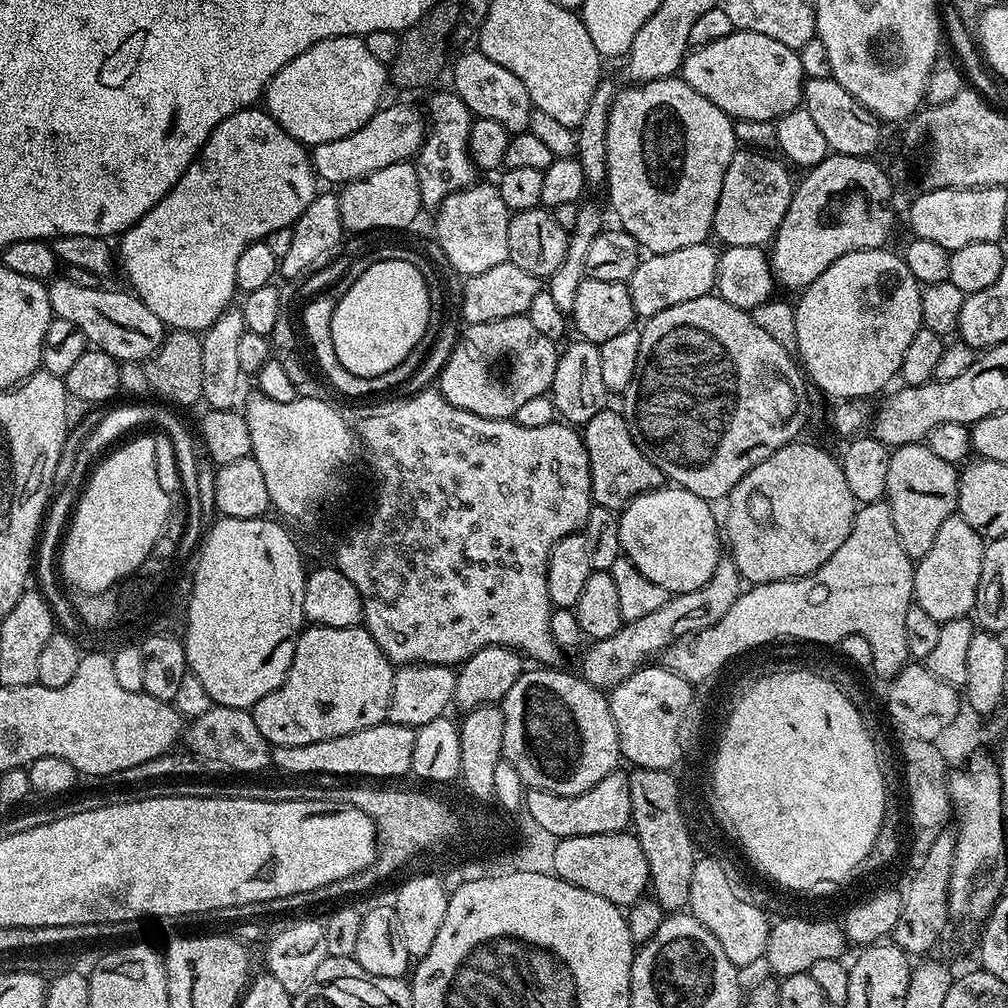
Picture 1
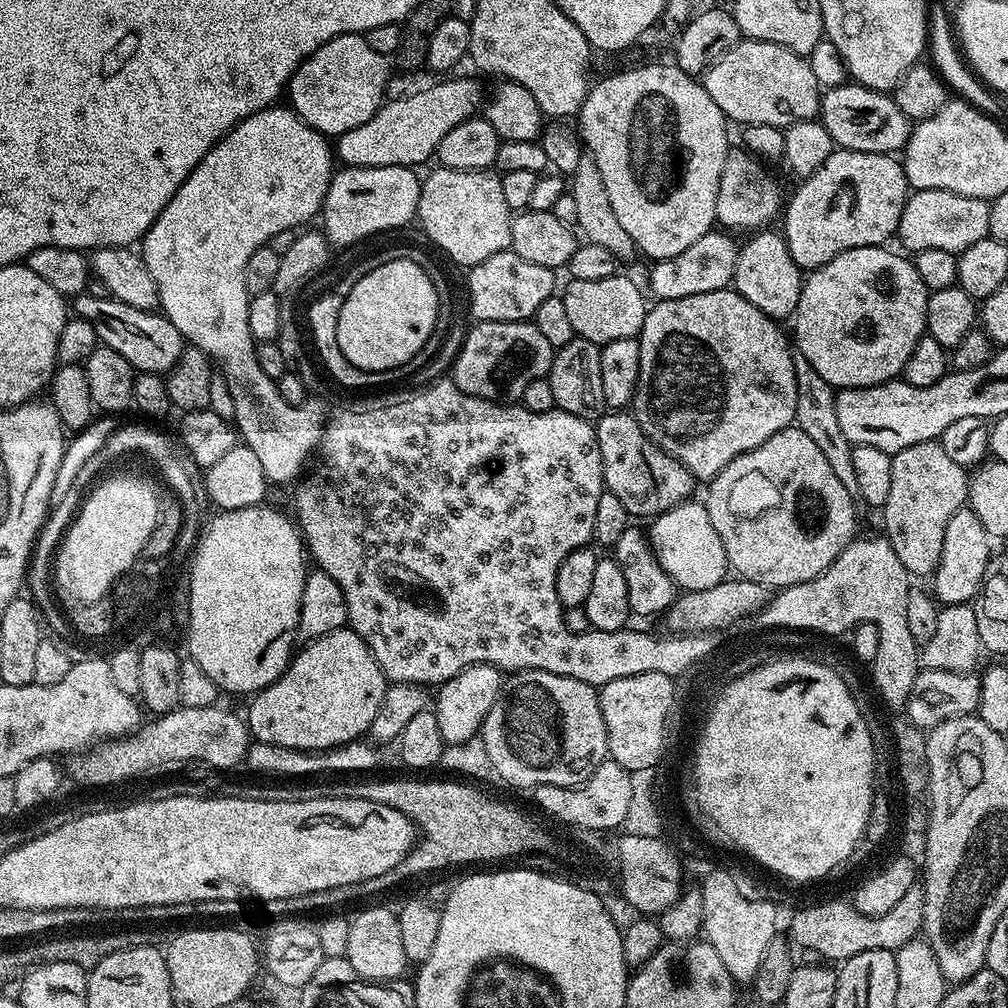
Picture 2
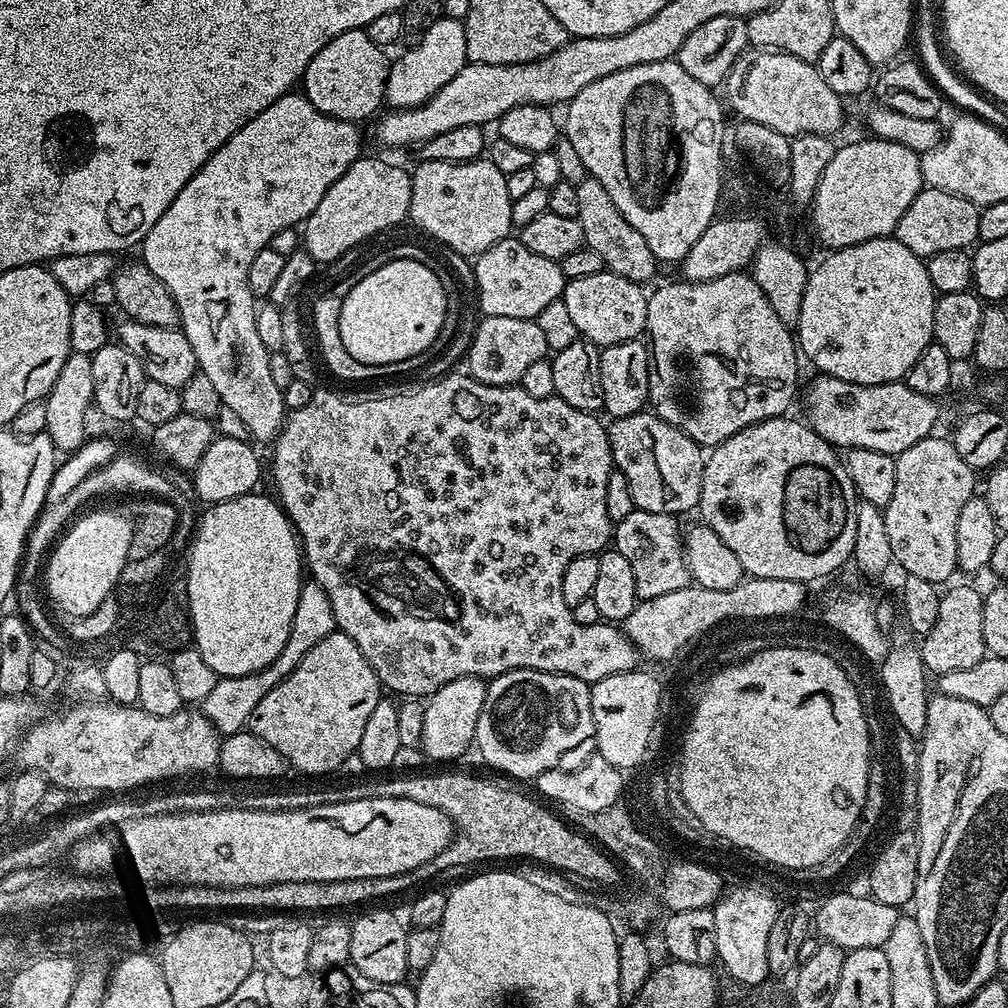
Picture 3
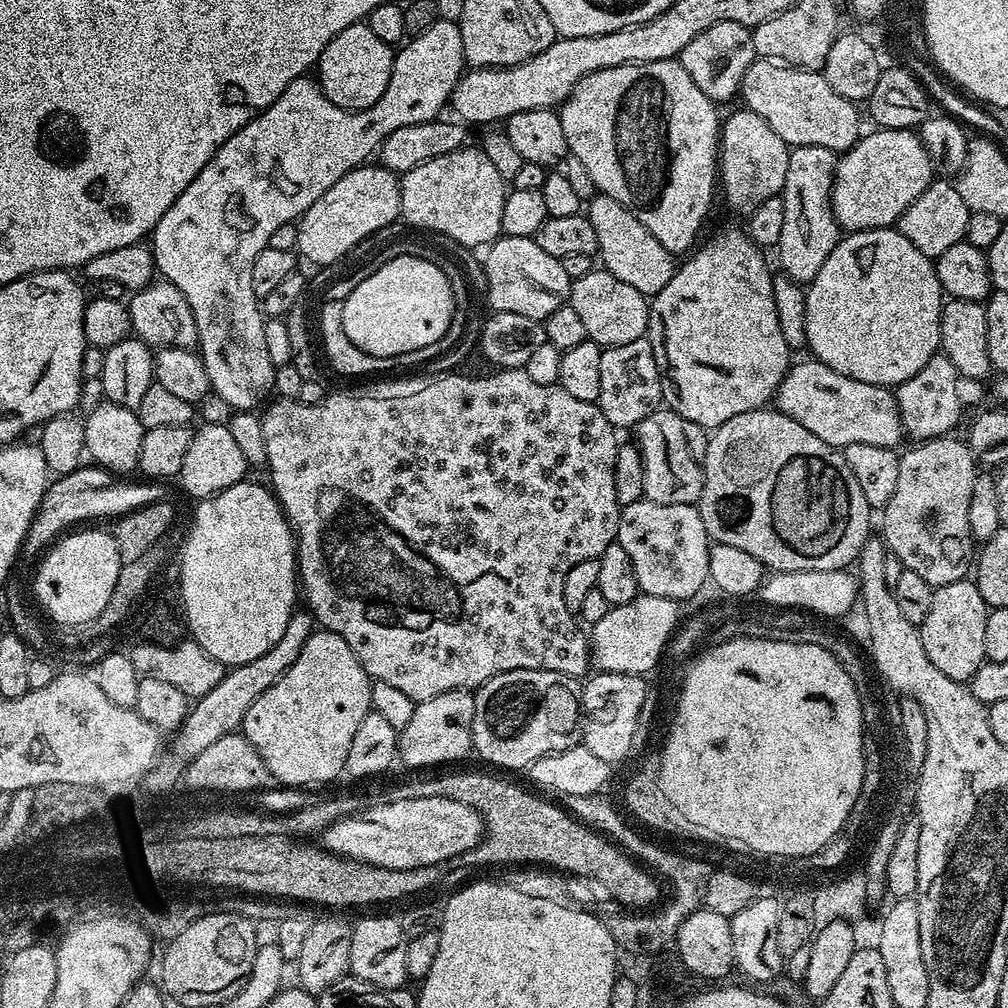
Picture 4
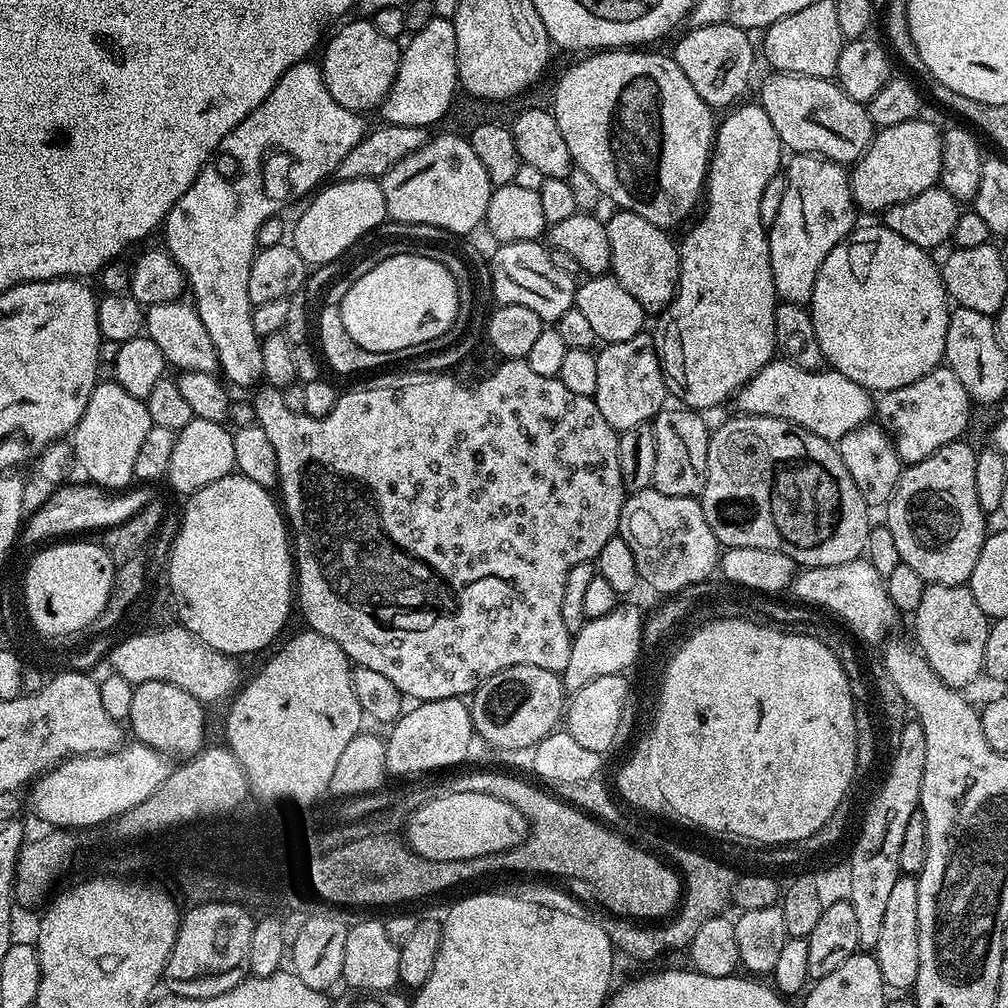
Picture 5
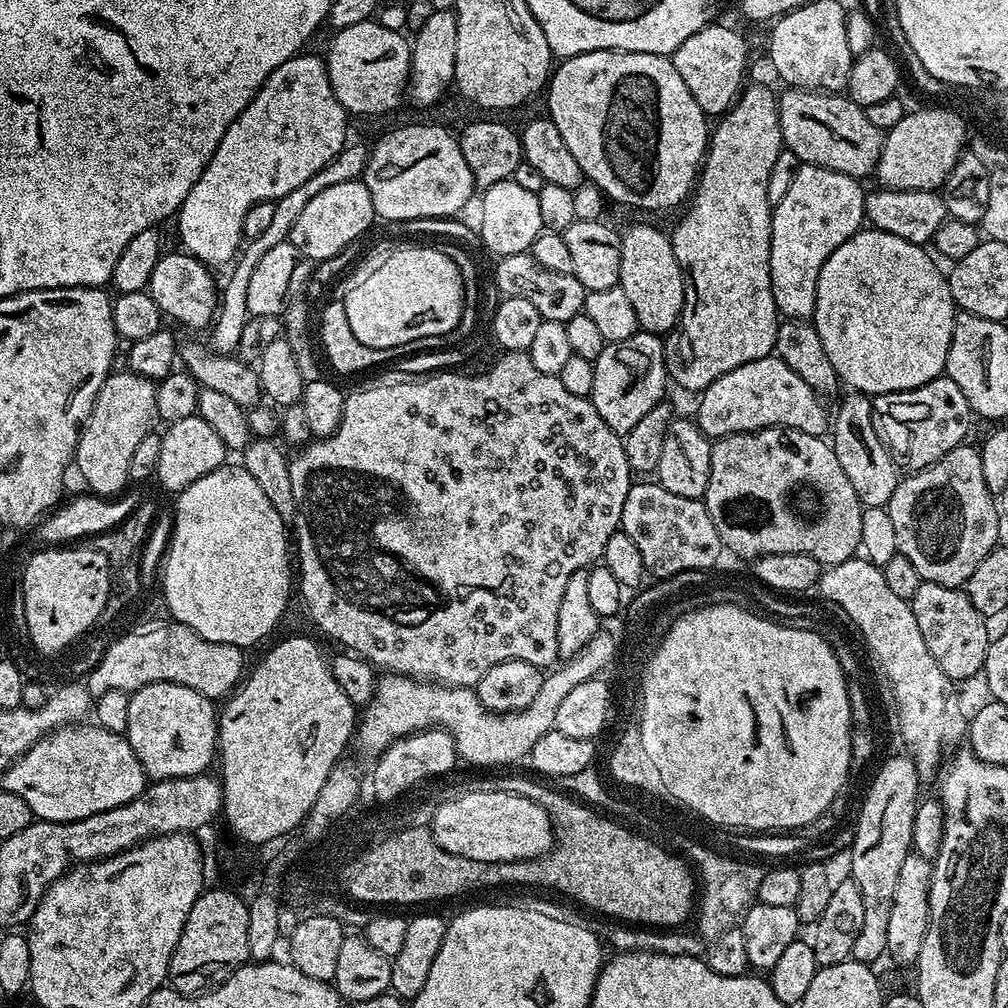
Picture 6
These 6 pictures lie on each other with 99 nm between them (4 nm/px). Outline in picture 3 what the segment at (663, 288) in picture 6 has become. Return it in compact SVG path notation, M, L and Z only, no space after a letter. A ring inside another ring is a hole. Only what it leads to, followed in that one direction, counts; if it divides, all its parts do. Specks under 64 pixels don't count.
M585 175L584 181L576 185L578 190L578 214L576 221L582 226L582 234L587 247L598 250L602 254L602 262L605 269L622 278L630 278L638 285L643 285L644 280L648 280L656 272L658 261L650 246L646 246L646 238L626 222L626 218L614 206L614 198L606 194L606 189L602 187L602 182L598 178Z

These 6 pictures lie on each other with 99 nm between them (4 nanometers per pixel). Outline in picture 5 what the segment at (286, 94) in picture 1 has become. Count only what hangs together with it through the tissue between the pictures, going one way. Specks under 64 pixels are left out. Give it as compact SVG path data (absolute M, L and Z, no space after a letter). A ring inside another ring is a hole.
M355 19L344 22L349 24L341 23L336 37L328 45L323 45L322 75L334 102L341 104L347 112L364 114L367 108L376 110L384 103L384 97L392 89L396 72L400 69L402 48L397 41L386 38L386 34L378 34L371 19Z

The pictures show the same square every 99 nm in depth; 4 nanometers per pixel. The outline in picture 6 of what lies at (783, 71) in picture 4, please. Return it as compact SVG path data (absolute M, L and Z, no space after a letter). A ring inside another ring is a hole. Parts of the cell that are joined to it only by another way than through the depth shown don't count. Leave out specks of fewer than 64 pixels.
M785 87L779 93L778 122L780 123L780 139L783 147L794 153L801 164L813 164L830 170L838 170L847 176L864 178L864 175L875 173L876 164L880 161L880 151L884 145L885 133L878 126L868 121L864 109L847 95L834 92L821 92L806 88Z

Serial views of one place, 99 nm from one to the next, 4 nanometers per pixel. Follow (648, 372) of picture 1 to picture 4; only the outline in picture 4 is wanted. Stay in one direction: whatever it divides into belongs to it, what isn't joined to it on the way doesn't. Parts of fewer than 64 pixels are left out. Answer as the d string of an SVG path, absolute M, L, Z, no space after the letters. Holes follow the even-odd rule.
M736 228L730 229L729 232L720 232L709 244L702 244L687 257L689 260L685 264L681 263L677 267L670 282L666 282L666 286L662 286L662 290L658 290L658 294L651 297L647 335L651 339L656 363L659 364L662 373L663 403L672 411L682 414L682 418L690 418L690 422L702 426L705 430L711 430L722 426L722 422L734 418L734 414L746 414L753 412L756 408L765 407L775 397L778 386L790 367L790 359L788 360L790 349L782 338L781 327L778 326L779 318L775 309L774 286L772 285L774 272L768 269L768 264L764 261L765 253L760 245L753 242L747 231L740 229L739 232Z

